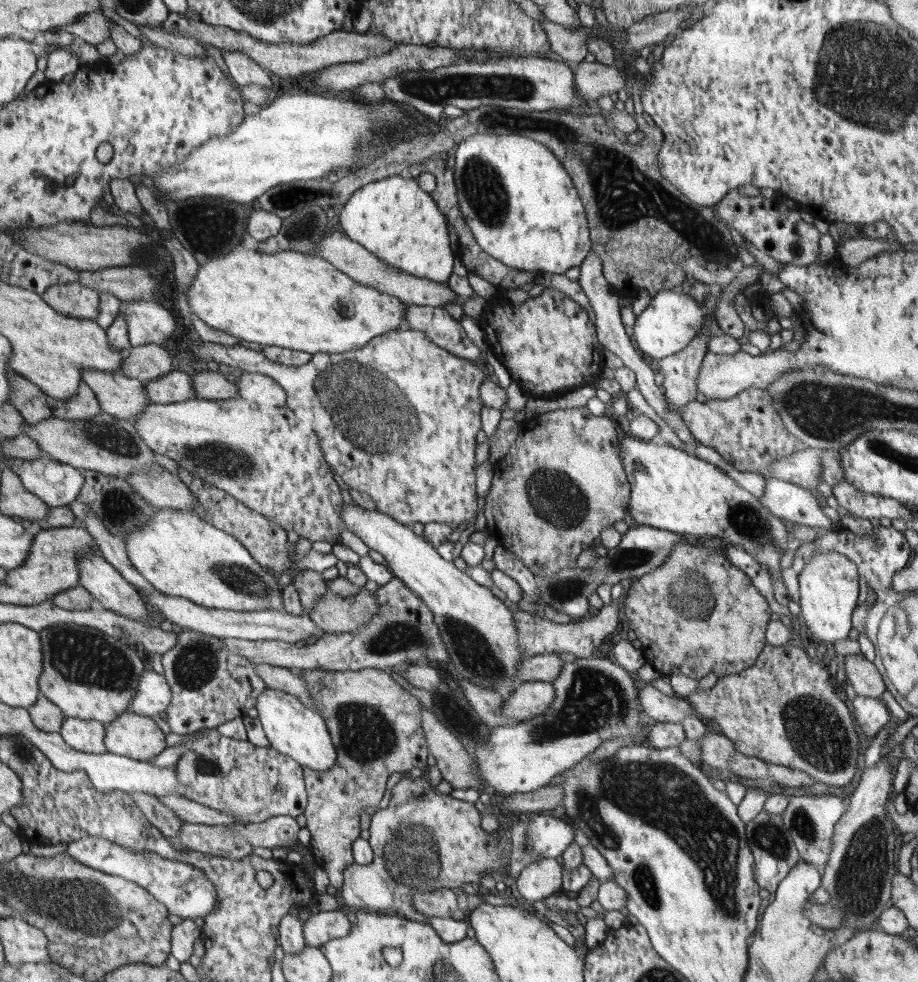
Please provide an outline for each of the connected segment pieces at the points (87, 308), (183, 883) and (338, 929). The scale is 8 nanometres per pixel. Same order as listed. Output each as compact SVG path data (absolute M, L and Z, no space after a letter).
M77 282L55 284L39 294L55 312L67 318L95 320L99 316L99 294Z
M87 836L83 840L75 840L67 844L65 854L71 856L75 862L85 864L93 870L135 882L139 888L147 890L155 900L159 900L171 914L183 920L195 920L195 918L205 920L205 916L213 914L217 898L215 884L205 876L203 870L191 864L179 860L167 860L155 852L133 852L131 848L123 848L121 844L109 842L101 836Z
M315 912L303 924L303 940L305 948L319 948L329 940L343 938L351 932L351 924L343 916L343 912Z

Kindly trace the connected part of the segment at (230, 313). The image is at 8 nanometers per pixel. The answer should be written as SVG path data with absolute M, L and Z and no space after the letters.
M235 246L229 254L219 258L209 258L197 264L197 276L187 288L187 314L199 316L207 326L215 330L223 330L241 342L251 342L253 348L261 346L279 346L299 352L329 352L343 354L353 352L369 344L375 336L383 336L385 332L405 328L405 312L407 304L391 294L381 294L371 286L363 286L355 282L351 276L341 274L315 254L299 254L299 252L259 252Z

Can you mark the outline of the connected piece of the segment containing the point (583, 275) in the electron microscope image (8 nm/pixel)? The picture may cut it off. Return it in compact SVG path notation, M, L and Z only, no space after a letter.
M585 256L585 260L581 262L581 268L579 268L579 286L581 290L585 292L593 312L595 312L595 330L597 330L597 340L599 344L603 346L603 350L609 350L613 352L615 356L619 356L623 360L623 368L629 368L635 372L637 380L635 380L635 386L637 390L641 392L641 396L645 398L645 402L655 410L655 414L677 434L677 438L685 444L687 452L693 452L693 448L699 444L697 440L693 440L693 434L687 430L687 426L681 422L681 418L677 414L673 414L673 408L671 404L667 404L661 388L657 388L653 384L653 376L655 376L655 370L651 366L645 366L645 362L641 360L641 354L639 350L633 346L633 342L629 340L629 336L623 332L623 324L619 320L619 302L617 302L617 294L611 290L611 284L605 280L603 272L601 272L601 256Z

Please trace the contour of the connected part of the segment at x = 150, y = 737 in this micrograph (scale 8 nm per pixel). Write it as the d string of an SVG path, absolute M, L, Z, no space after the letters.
M131 710L123 712L117 720L107 722L105 728L107 734L103 740L109 754L147 762L167 748L165 734L157 728L157 724L147 716L133 714Z

